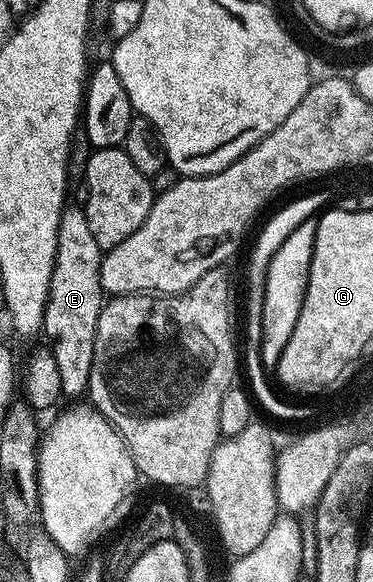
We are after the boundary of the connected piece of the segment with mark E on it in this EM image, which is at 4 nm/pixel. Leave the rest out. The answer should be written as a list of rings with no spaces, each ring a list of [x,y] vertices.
[[[67,208],[58,228],[58,251],[50,284],[50,299],[46,304],[43,323],[45,336],[50,336],[56,367],[60,367],[62,392],[67,398],[78,397],[90,387],[92,355],[96,343],[96,327],[102,314],[102,259],[104,251],[96,243],[81,208]]]

